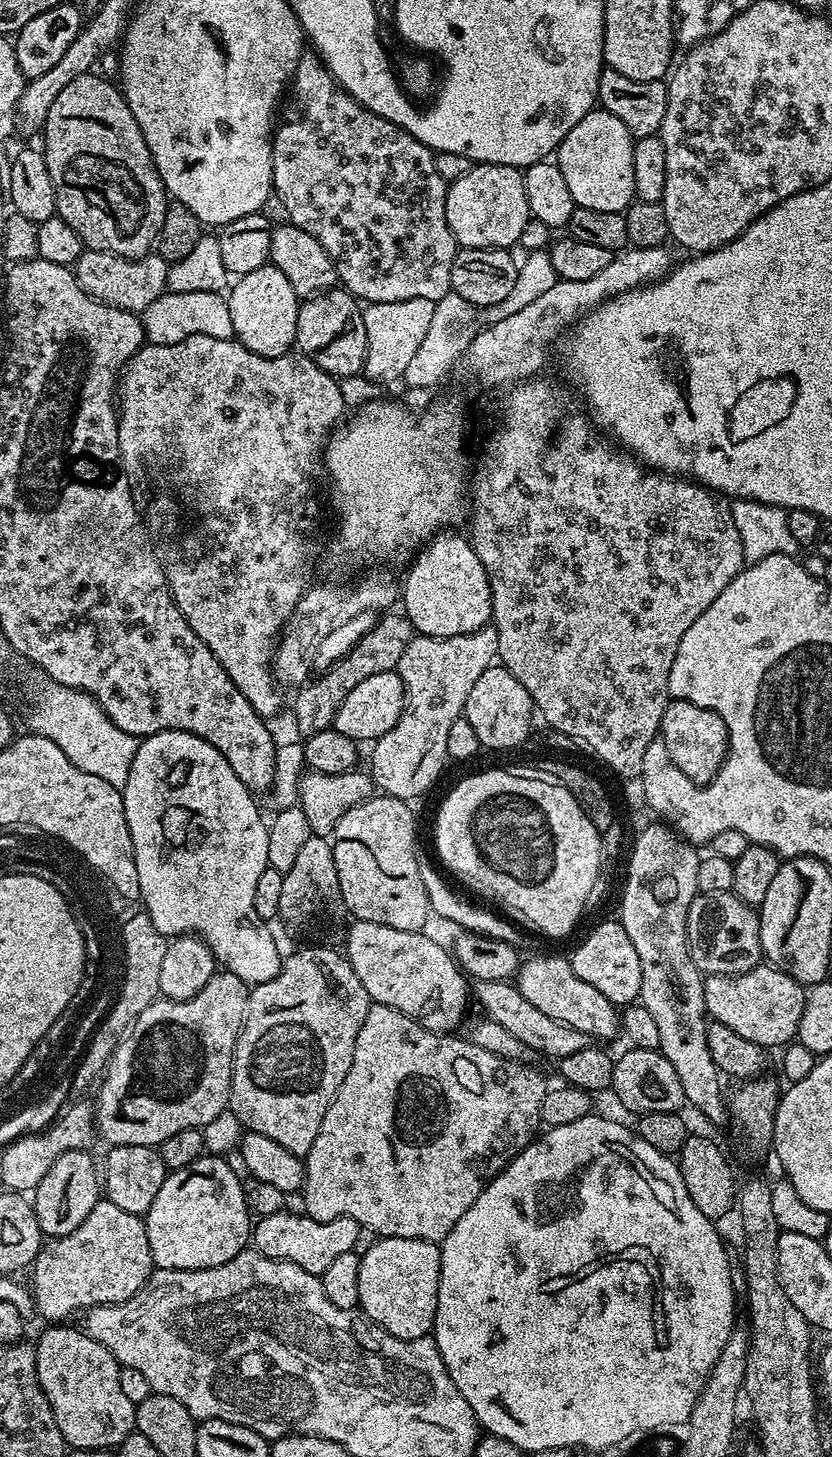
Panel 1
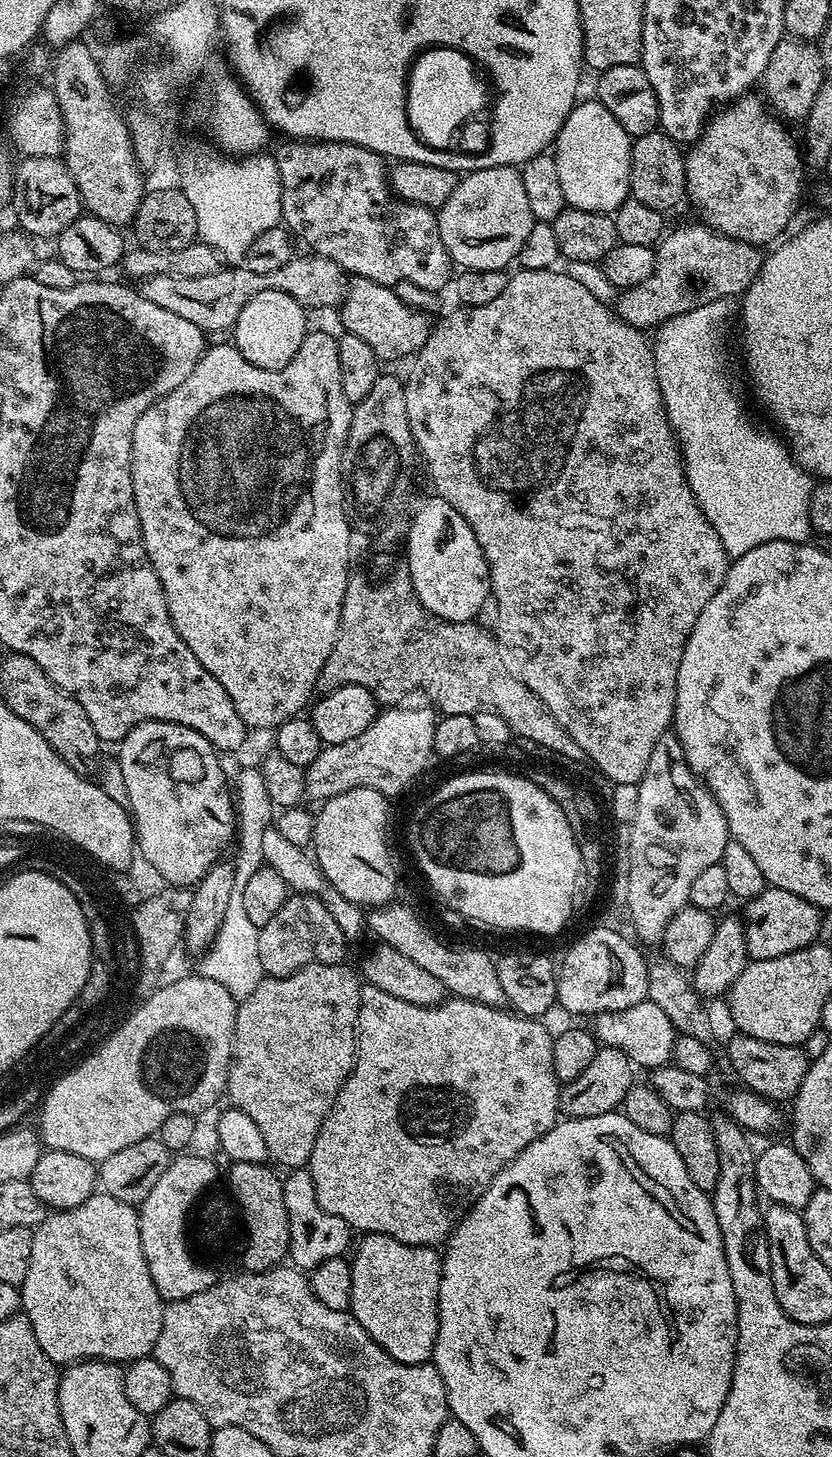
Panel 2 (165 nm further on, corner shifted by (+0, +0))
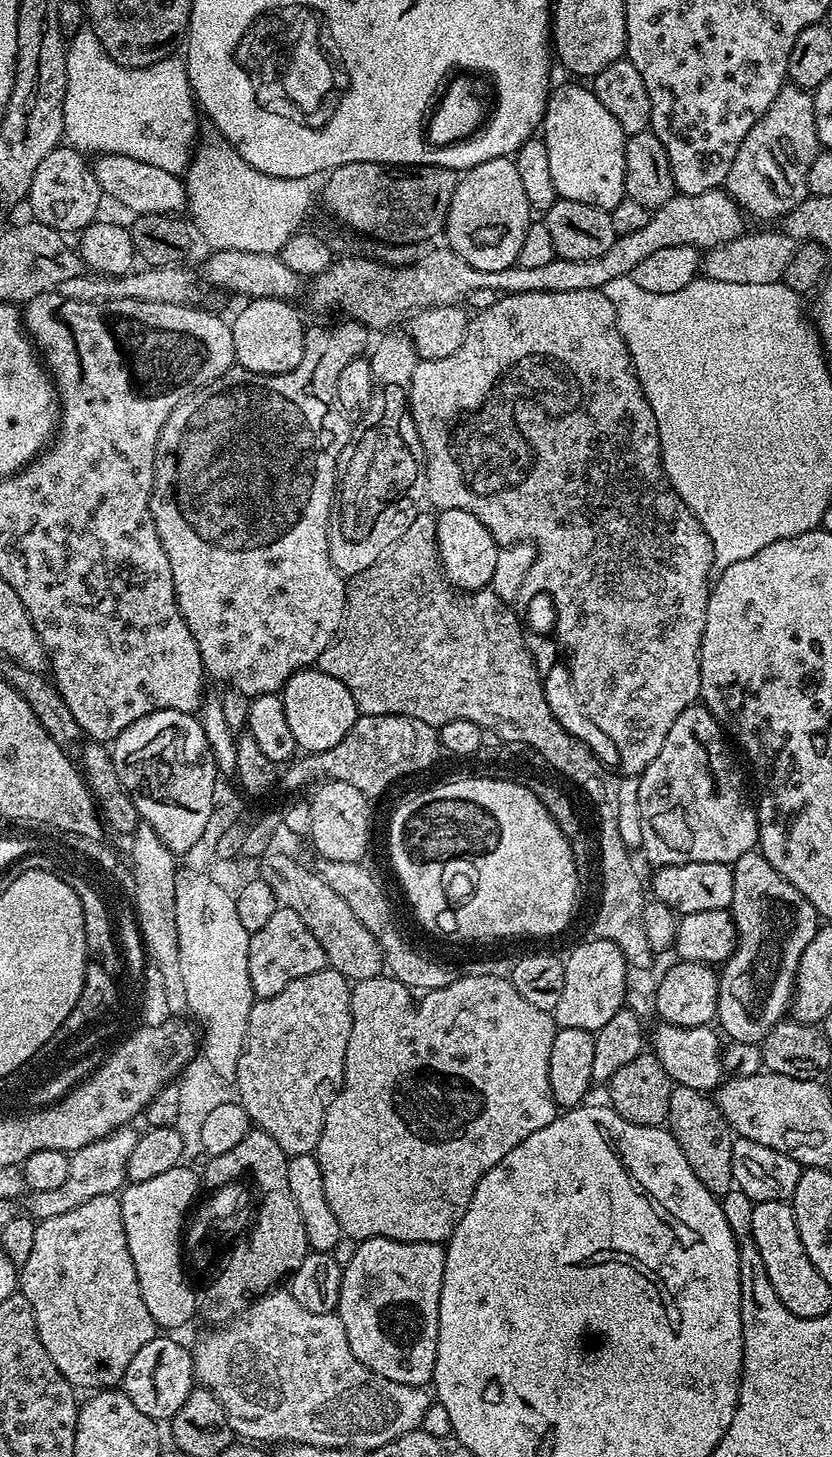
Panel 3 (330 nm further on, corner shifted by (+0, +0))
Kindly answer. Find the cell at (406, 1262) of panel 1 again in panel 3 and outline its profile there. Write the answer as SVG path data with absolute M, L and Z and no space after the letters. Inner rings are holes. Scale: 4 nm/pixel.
M379 1236L359 1241L354 1258L343 1265L342 1286L335 1313L342 1326L346 1326L346 1338L354 1358L358 1358L358 1362L374 1374L390 1378L390 1382L402 1382L415 1388L424 1388L432 1383L438 1350L438 1310L445 1251L443 1243L402 1242Z

